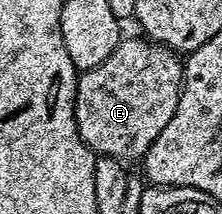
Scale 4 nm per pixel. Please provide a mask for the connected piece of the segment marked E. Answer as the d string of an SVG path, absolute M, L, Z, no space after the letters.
M122 38L113 53L103 62L99 62L99 66L86 68L78 75L73 117L81 141L97 156L110 156L122 162L140 161L151 146L151 142L155 142L155 138L163 134L163 126L171 122L175 106L179 106L183 79L182 57L173 53L167 46L154 44L148 38L140 39Z

